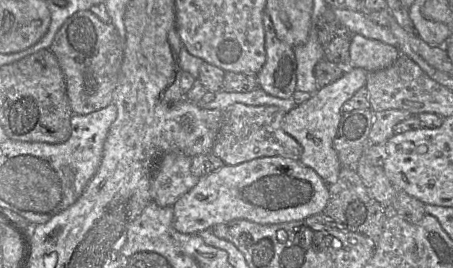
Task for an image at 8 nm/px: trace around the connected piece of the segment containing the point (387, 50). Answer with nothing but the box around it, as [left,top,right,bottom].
[348,34,400,72]

